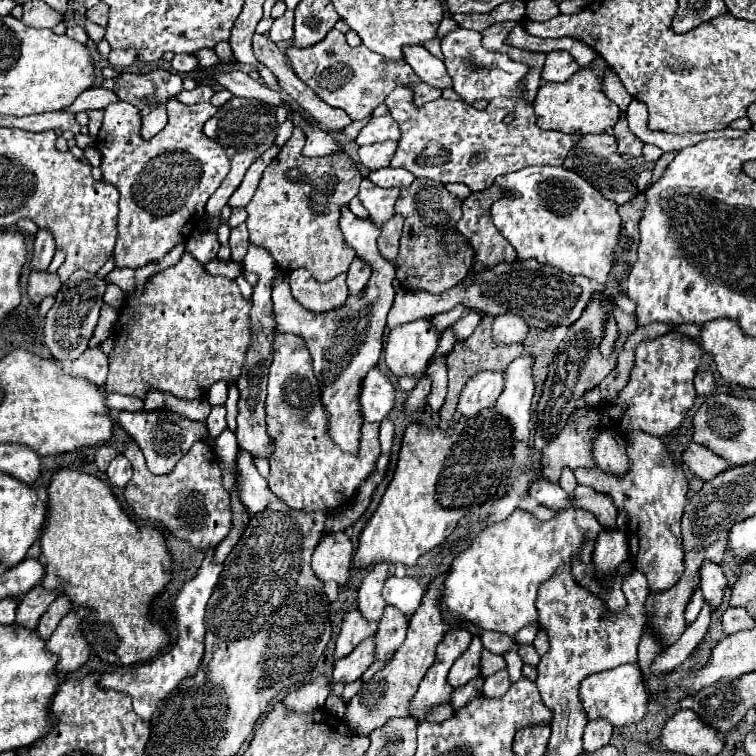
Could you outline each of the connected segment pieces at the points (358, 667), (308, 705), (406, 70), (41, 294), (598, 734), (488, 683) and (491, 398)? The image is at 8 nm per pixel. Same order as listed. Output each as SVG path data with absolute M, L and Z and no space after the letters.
M367 638L363 640L349 656L341 658L335 662L333 666L333 676L331 680L335 684L349 684L349 682L355 682L361 678L361 674L373 664L373 648L375 648L375 642L373 638Z
M321 676L297 690L289 692L285 698L285 706L297 714L321 710L325 704L325 698L329 694L331 694L331 682L325 676Z
M335 28L329 30L329 34L319 44L313 44L307 48L297 48L291 44L285 54L291 62L293 72L307 86L311 86L311 90L317 92L317 96L323 102L345 110L353 120L369 118L373 114L373 108L383 104L387 94L393 92L397 86L409 86L413 90L413 98L415 98L417 106L423 106L441 96L441 90L431 88L431 86L423 84L421 80L417 80L413 70L409 68L409 64L387 60L387 58L371 52L365 46L351 48L345 42L345 34L341 34Z
M31 272L29 280L27 280L27 294L33 306L39 306L39 302L47 296L55 296L55 292L59 292L61 282L57 278L57 274L49 274L49 272Z
M589 720L583 734L583 750L587 754L597 752L609 742L611 734L613 734L613 726L607 720Z
M501 670L489 678L485 678L483 684L483 696L485 698L501 698L509 688L509 676L507 670Z
M479 372L469 378L465 388L459 394L457 412L467 418L477 416L481 410L491 408L503 390L501 372Z

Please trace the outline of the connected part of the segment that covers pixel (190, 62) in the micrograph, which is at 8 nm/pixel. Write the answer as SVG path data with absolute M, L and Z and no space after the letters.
M175 54L175 58L173 58L173 70L185 72L185 74L197 72L197 60L191 54Z

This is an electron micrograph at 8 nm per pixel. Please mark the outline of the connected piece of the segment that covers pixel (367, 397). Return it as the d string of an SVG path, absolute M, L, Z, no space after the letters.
M371 368L363 378L359 392L359 406L363 420L381 422L393 408L393 400L395 400L395 386L389 380L389 376L379 372L377 368Z

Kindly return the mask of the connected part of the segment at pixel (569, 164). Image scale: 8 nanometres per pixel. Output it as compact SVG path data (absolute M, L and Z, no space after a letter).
M585 134L577 142L577 146L567 154L563 168L577 172L583 180L587 180L593 188L597 188L603 196L607 196L615 204L629 202L635 194L635 172L627 166L627 162L617 154L617 144L611 134Z

